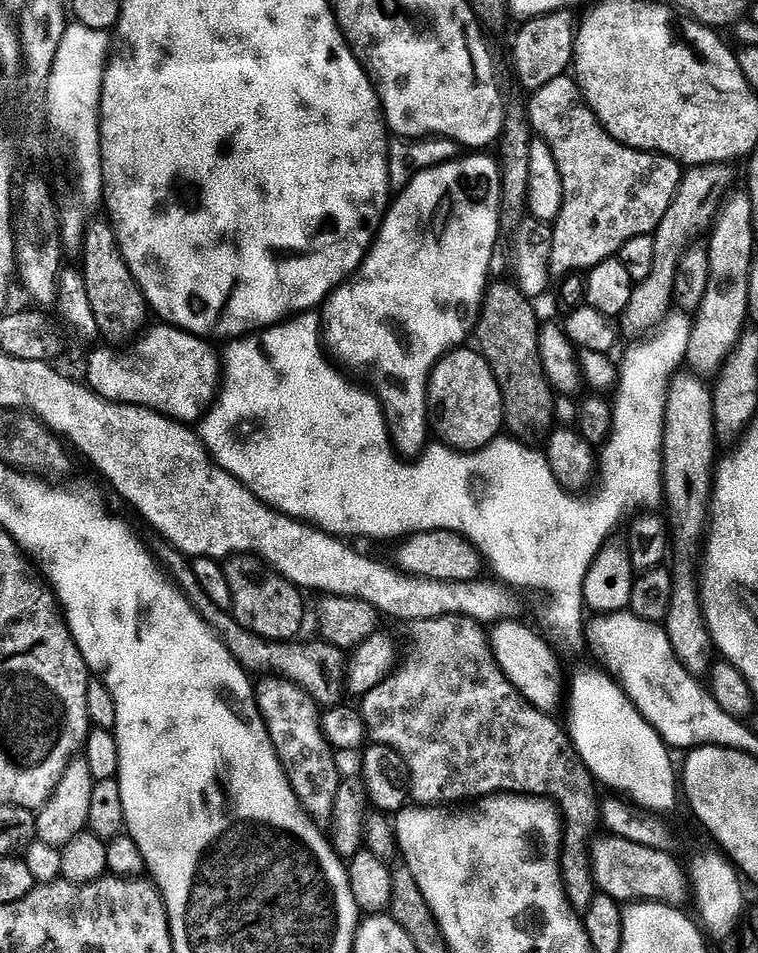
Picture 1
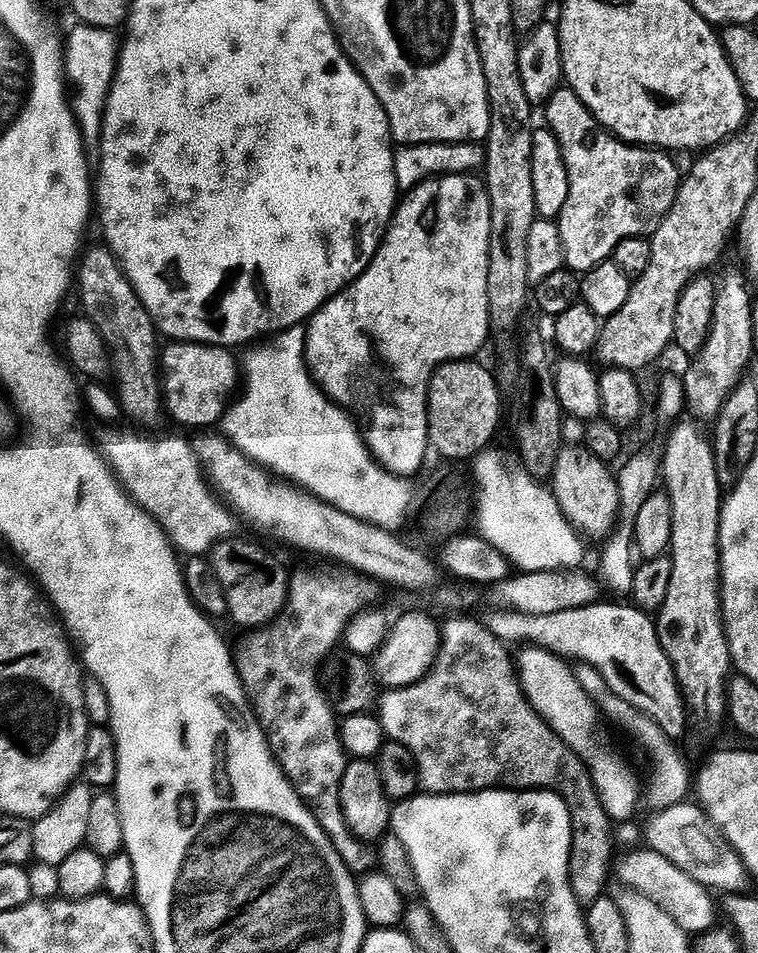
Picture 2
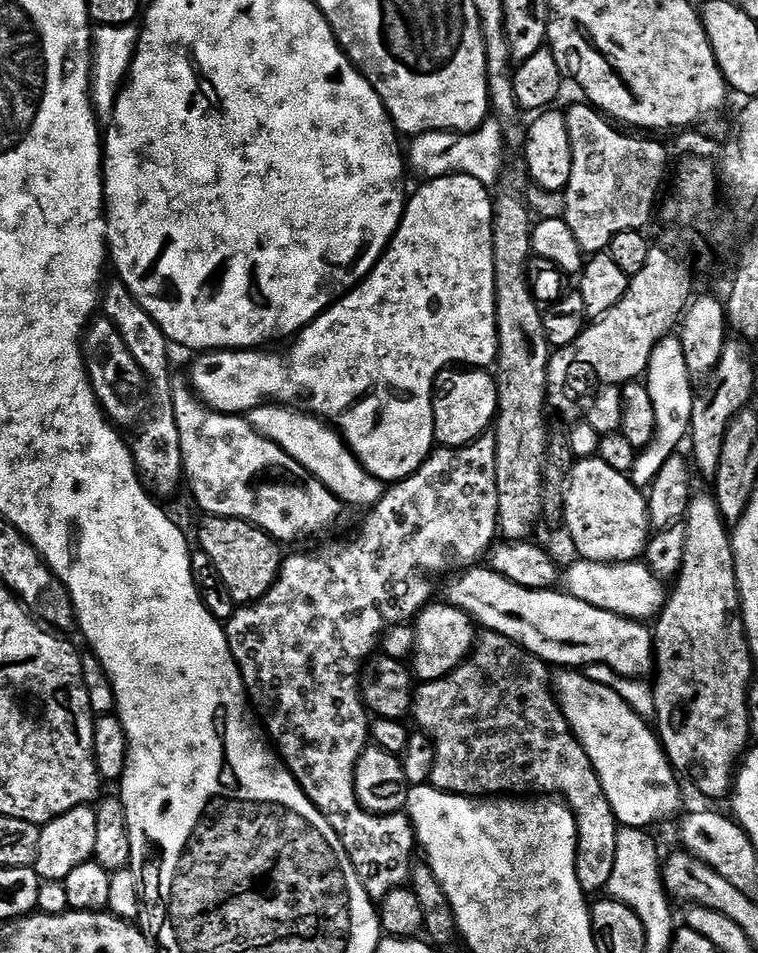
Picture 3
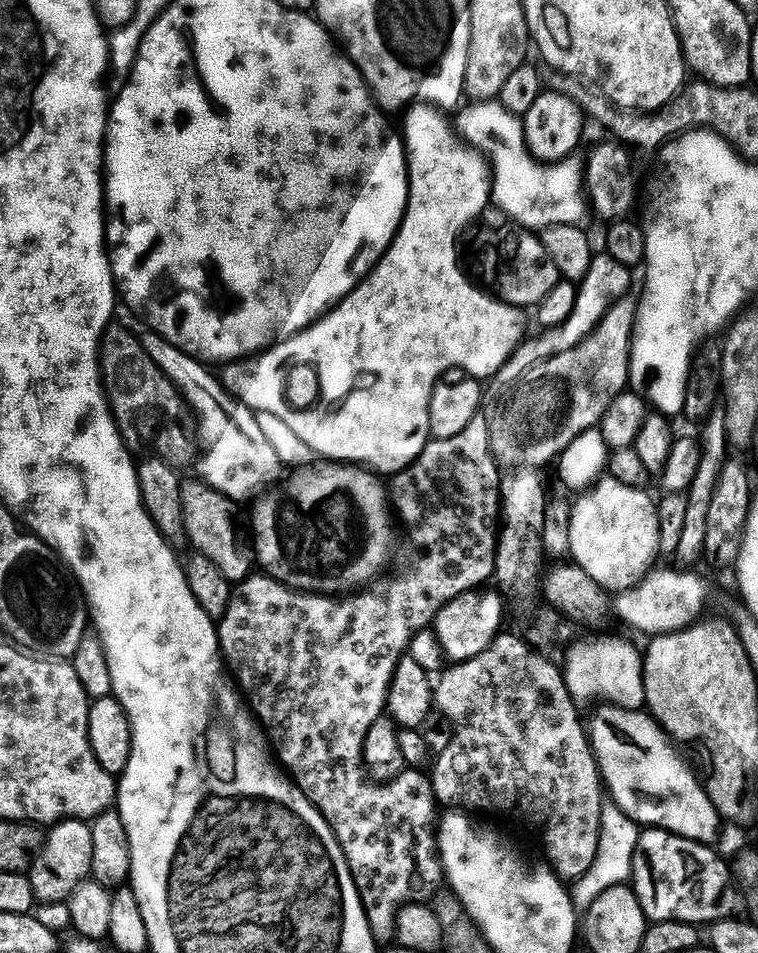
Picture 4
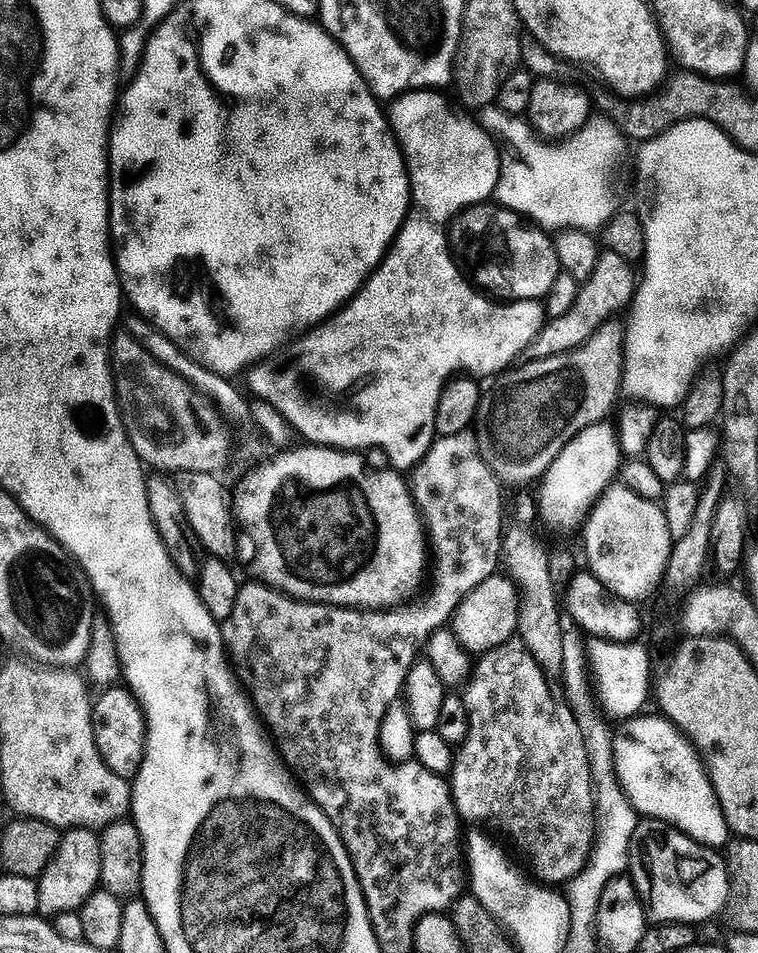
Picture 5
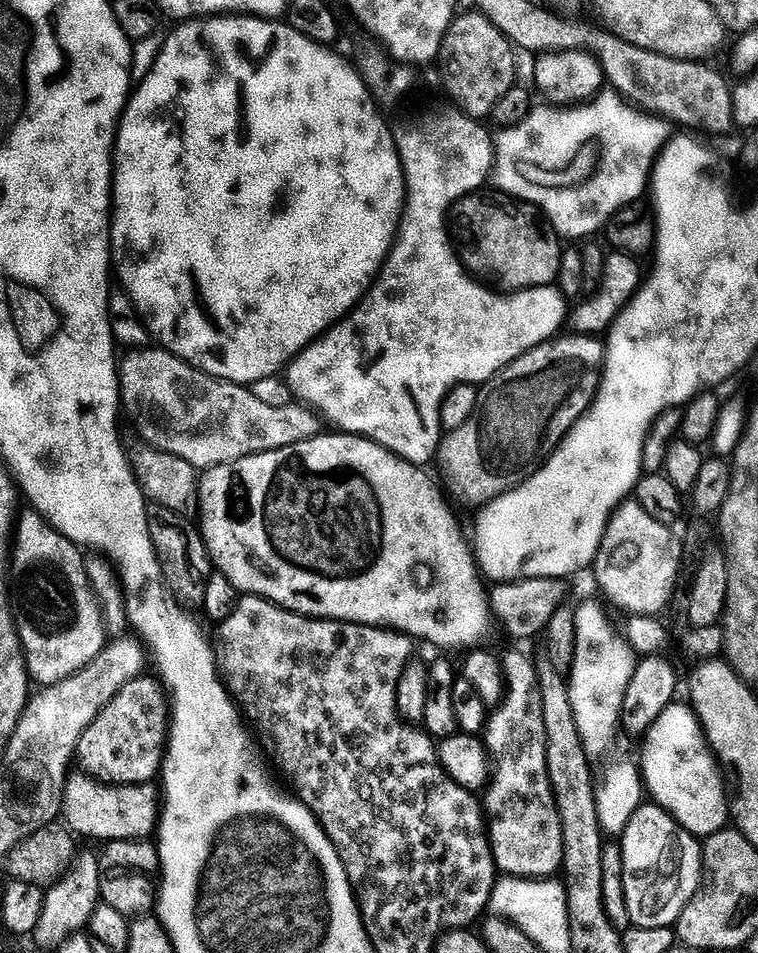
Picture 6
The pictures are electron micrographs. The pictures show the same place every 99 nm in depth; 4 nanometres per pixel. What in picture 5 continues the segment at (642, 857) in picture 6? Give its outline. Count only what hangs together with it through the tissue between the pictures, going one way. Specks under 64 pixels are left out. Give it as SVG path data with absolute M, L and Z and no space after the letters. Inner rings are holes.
M671 826L657 827L657 832L648 840L648 876L652 879L652 889L646 894L646 908L653 921L661 925L688 924L700 926L703 920L718 917L725 911L727 896L730 892L728 868L725 857L717 849L705 848L696 840Z

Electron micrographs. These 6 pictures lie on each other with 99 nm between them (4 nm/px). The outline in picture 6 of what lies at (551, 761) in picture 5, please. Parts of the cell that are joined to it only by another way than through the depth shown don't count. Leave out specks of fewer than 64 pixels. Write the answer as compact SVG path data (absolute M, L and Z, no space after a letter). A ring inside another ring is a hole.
M508 652L502 656L502 667L506 691L503 699L487 717L482 731L482 741L490 757L490 779L482 796L488 842L492 845L496 867L505 877L552 878L564 866L563 822L550 775L550 745L546 722L542 718L542 698L536 665L529 654Z

